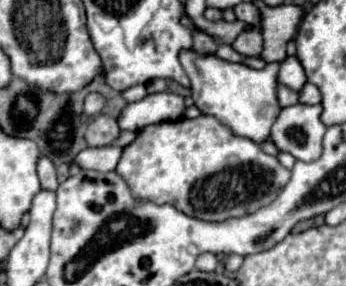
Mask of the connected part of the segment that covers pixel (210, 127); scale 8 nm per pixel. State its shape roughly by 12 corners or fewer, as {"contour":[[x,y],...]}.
{"contour":[[216,117],[160,121],[116,173],[202,221],[270,205],[290,171]]}

